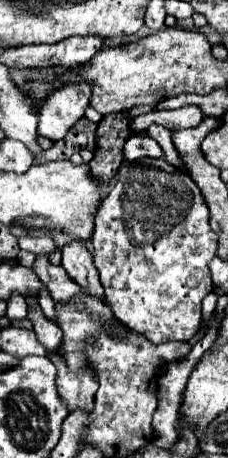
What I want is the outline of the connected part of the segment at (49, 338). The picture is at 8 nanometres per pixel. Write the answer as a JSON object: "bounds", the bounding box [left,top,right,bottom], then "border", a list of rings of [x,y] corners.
{"bounds":[28,297,62,357],"border":[[[28,297],[28,301],[32,303],[32,305],[30,305],[30,311],[28,311],[28,319],[34,323],[34,333],[36,333],[38,339],[46,345],[48,357],[50,357],[52,351],[58,349],[60,343],[62,343],[62,331],[60,331],[54,323],[50,323],[48,319],[44,319],[44,315],[40,313],[40,305],[36,305],[34,299]]]}

